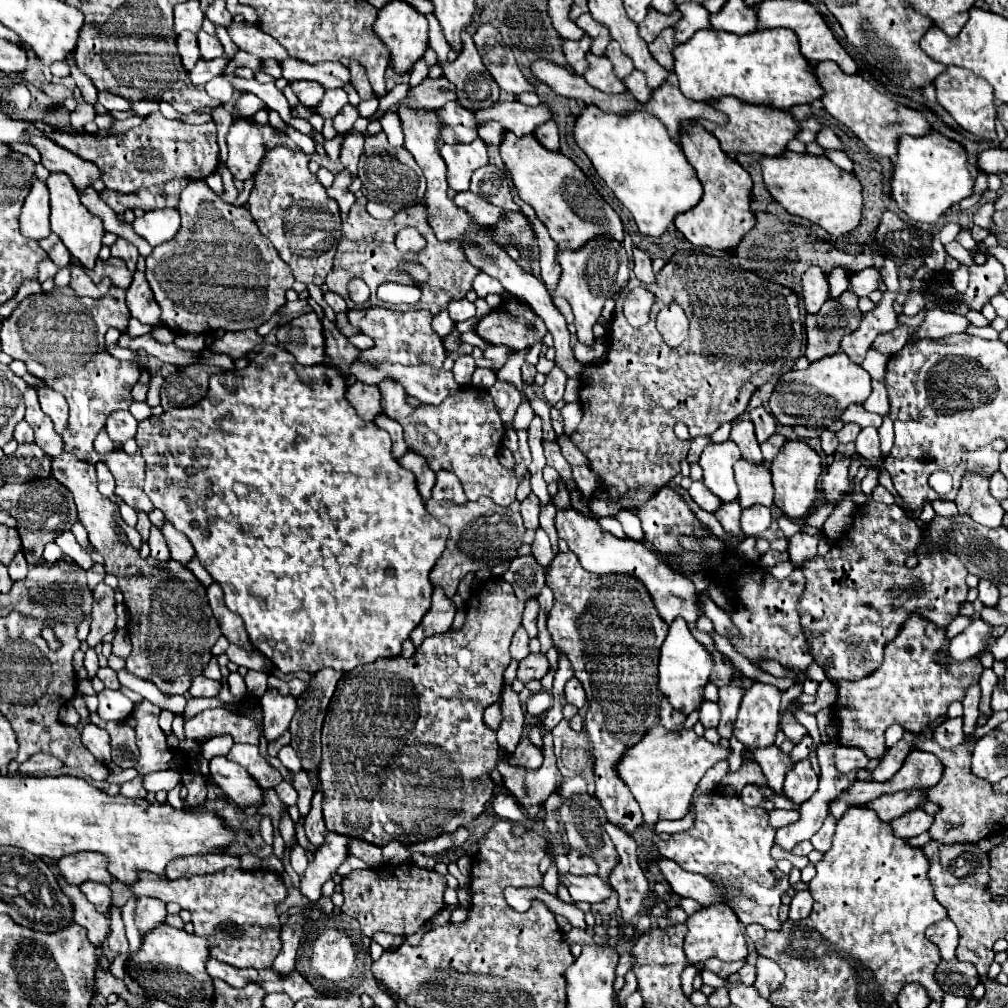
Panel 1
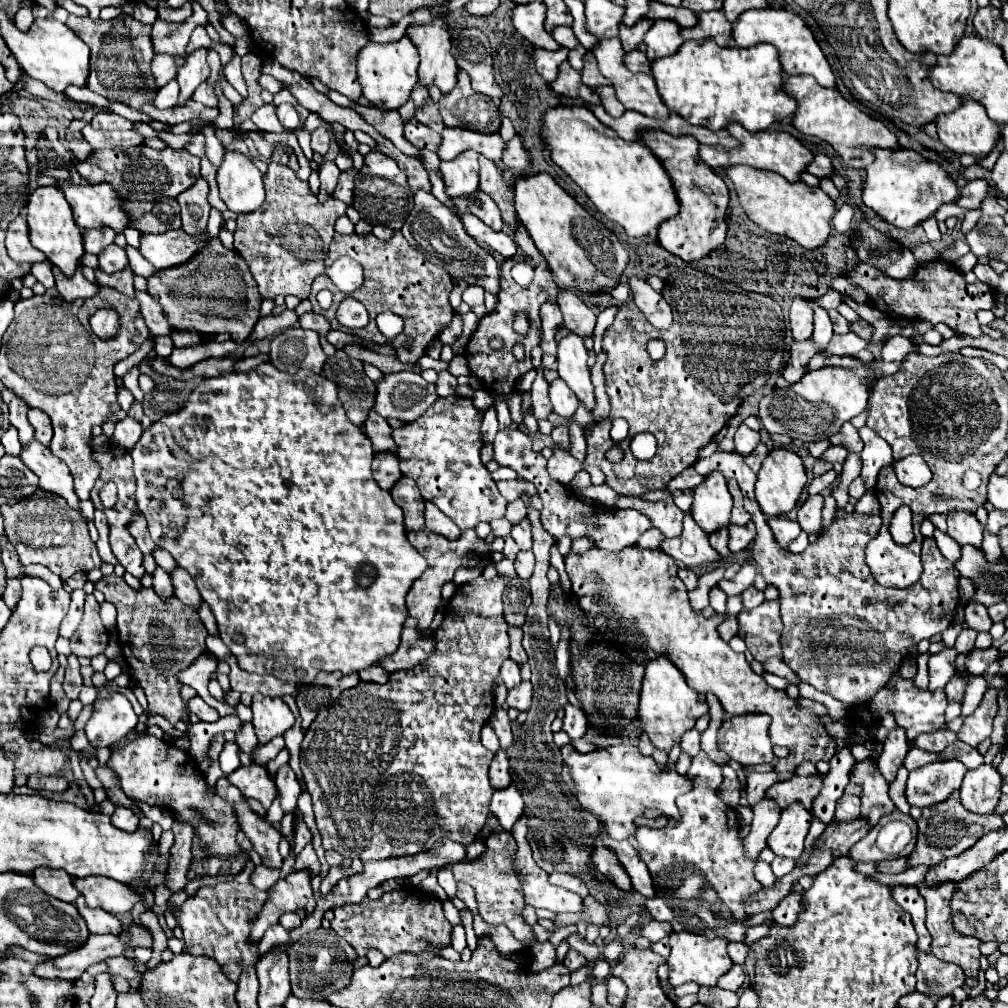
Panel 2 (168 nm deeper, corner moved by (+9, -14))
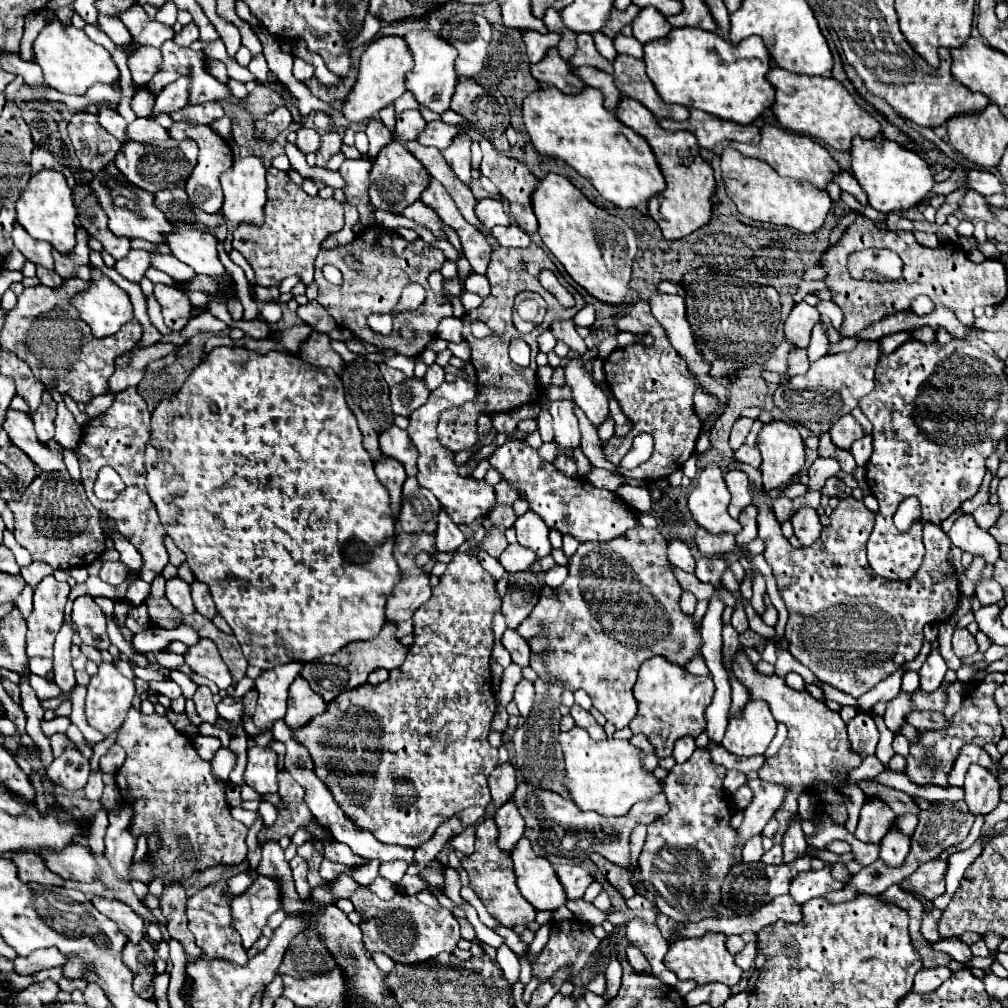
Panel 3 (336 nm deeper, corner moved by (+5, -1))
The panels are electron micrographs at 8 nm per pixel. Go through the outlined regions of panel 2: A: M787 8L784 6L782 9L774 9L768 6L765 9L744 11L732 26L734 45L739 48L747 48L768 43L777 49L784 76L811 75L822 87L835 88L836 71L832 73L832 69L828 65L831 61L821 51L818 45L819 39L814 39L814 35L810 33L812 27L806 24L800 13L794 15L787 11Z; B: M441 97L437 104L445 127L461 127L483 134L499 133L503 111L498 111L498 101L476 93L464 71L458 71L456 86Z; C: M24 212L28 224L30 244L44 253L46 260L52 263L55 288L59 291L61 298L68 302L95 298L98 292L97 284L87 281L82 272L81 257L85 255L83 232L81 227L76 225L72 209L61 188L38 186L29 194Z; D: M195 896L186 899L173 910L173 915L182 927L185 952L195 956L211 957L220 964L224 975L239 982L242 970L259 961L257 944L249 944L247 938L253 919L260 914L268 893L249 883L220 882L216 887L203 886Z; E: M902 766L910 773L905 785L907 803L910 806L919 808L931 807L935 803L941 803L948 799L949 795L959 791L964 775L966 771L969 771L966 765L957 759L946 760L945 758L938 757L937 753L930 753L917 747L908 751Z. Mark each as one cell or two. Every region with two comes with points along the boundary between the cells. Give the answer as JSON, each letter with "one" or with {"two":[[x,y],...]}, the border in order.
{"A":"one","B":"one","C":{"two":[[80,263],[71,276],[67,276],[57,266],[53,266]]},"D":"one","E":{"two":[[945,760],[928,762],[909,772]]}}

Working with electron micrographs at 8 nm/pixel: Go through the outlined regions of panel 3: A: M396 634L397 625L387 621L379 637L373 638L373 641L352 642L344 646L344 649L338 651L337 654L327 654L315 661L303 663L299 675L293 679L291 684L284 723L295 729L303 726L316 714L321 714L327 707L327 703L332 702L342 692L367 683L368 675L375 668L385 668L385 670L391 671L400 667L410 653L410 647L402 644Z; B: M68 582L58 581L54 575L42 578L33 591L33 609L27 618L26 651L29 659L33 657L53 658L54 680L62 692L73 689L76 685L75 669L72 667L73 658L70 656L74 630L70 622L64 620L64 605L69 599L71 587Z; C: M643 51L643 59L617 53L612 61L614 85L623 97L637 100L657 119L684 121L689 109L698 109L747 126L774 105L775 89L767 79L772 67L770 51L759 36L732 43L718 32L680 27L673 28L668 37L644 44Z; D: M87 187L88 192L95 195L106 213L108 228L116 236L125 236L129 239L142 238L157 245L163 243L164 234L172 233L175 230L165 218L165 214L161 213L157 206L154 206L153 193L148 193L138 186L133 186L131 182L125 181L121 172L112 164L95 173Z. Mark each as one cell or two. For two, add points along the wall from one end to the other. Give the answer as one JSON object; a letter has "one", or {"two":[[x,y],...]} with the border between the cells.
{"A":{"two":[[299,675],[307,681],[326,703]]},"B":{"two":[[63,621],[54,636],[52,645],[53,657]]},"C":{"two":[[643,59],[645,73],[653,83],[661,99],[668,103],[680,103],[688,109]]},"D":"one"}

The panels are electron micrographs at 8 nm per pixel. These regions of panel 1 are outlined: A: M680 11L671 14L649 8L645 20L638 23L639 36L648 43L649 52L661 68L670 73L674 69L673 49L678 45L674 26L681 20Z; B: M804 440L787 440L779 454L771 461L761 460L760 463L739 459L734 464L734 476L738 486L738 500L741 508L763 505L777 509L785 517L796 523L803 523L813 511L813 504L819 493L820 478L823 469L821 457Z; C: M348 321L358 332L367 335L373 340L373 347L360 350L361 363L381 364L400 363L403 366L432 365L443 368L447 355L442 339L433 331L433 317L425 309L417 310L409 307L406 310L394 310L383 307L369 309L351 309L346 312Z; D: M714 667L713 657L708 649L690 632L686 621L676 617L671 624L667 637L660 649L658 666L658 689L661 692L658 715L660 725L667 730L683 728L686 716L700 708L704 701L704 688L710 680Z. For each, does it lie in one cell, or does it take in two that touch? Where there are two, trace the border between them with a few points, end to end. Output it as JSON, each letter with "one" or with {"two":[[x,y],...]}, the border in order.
{"A":{"two":[[673,26],[670,25],[663,29],[648,43]]},"B":{"two":[[770,464],[769,470],[773,485],[774,506]]},"C":"one","D":{"two":[[661,696],[663,695],[678,711],[686,715]]}}

